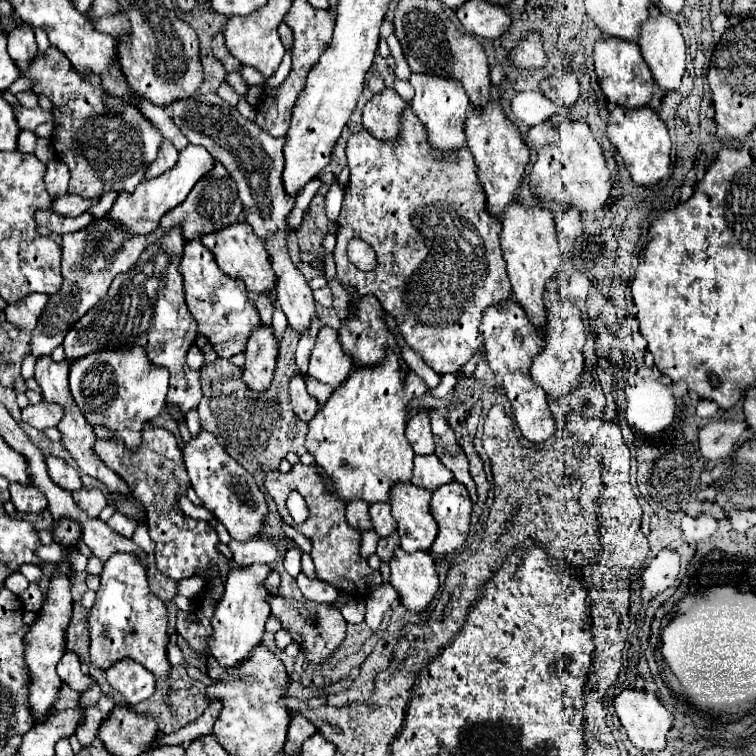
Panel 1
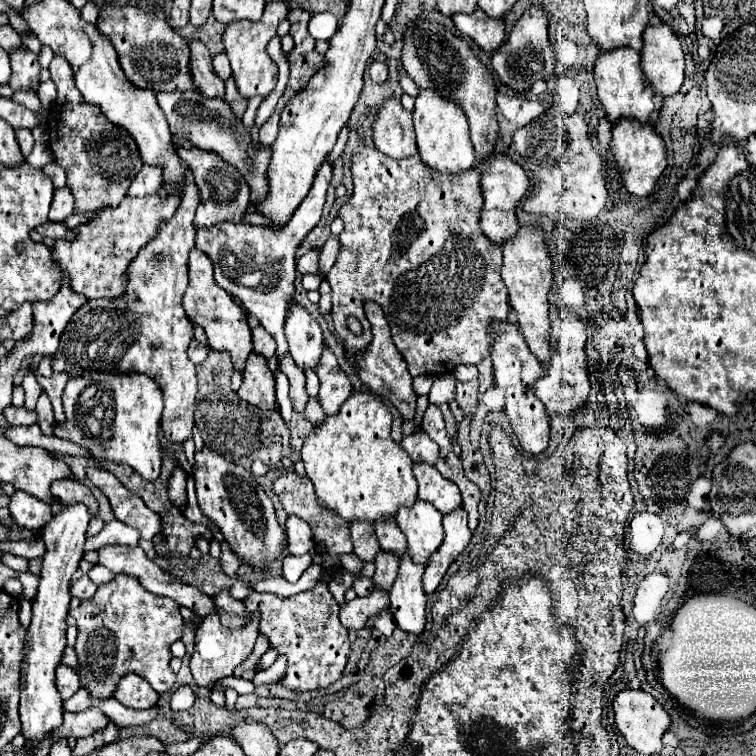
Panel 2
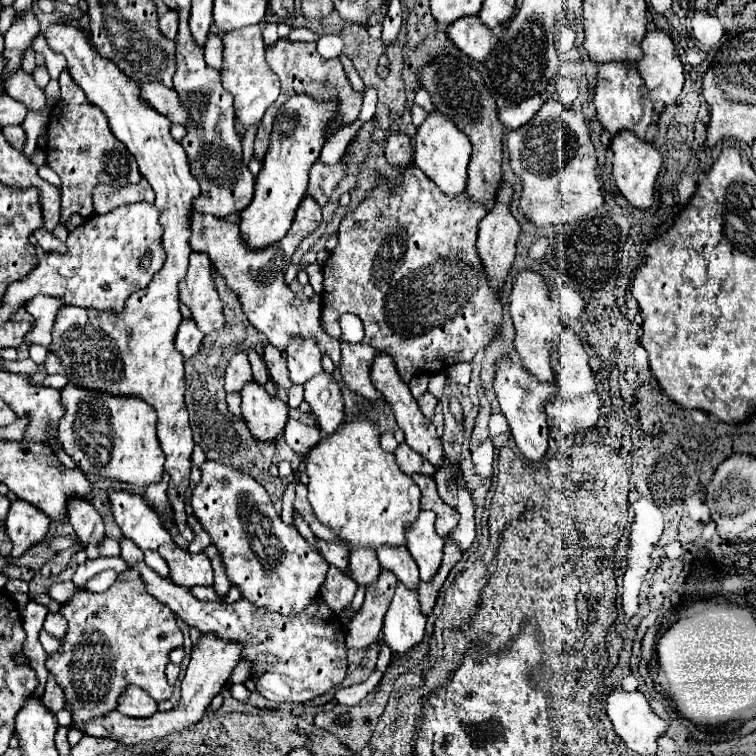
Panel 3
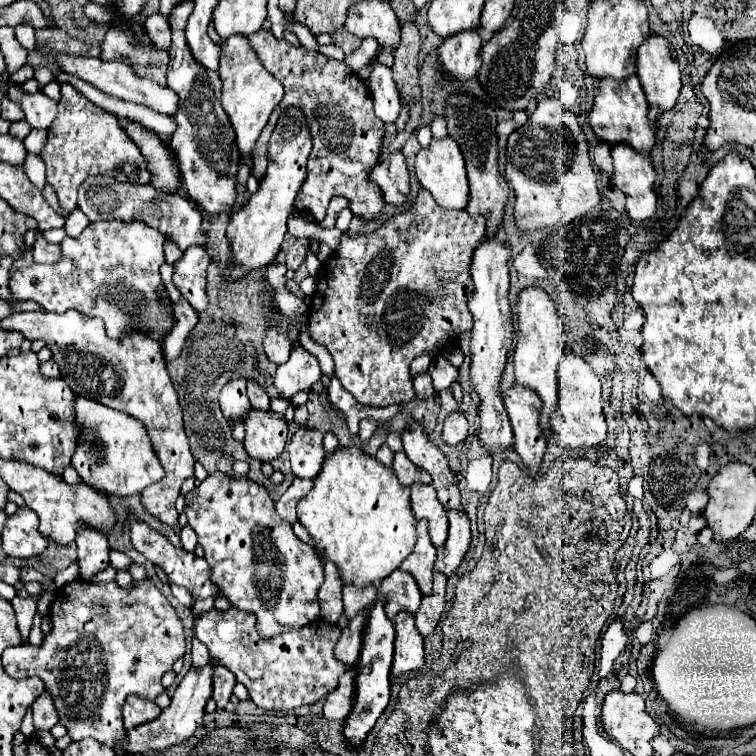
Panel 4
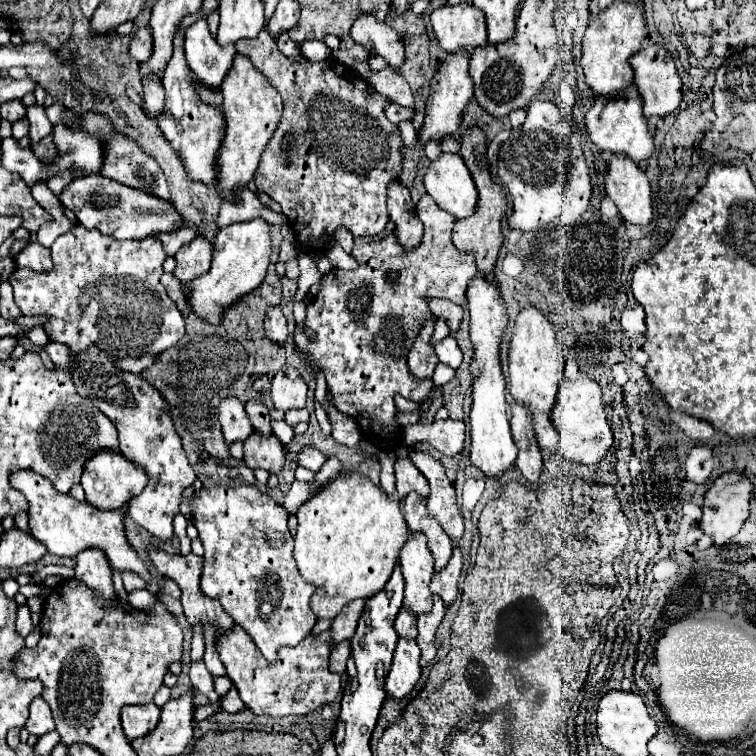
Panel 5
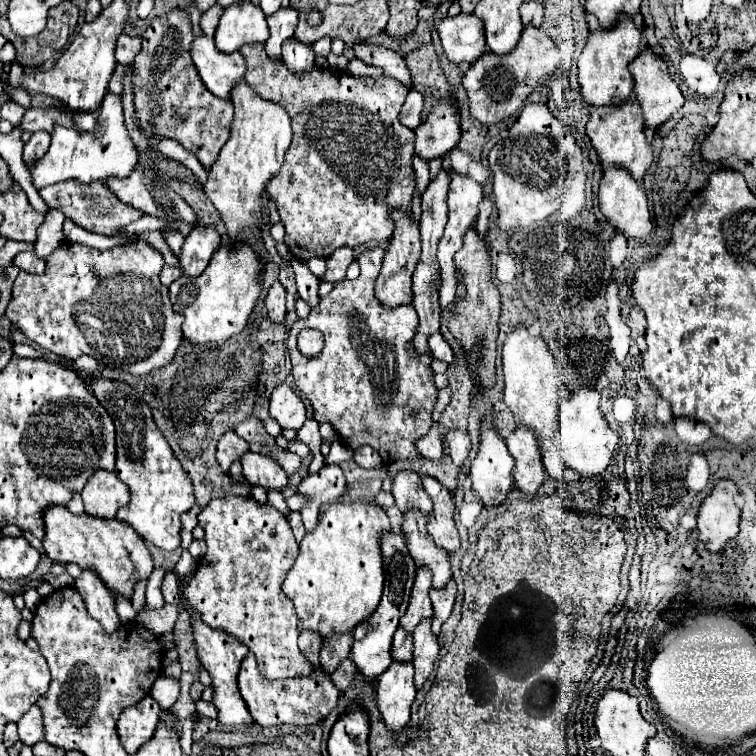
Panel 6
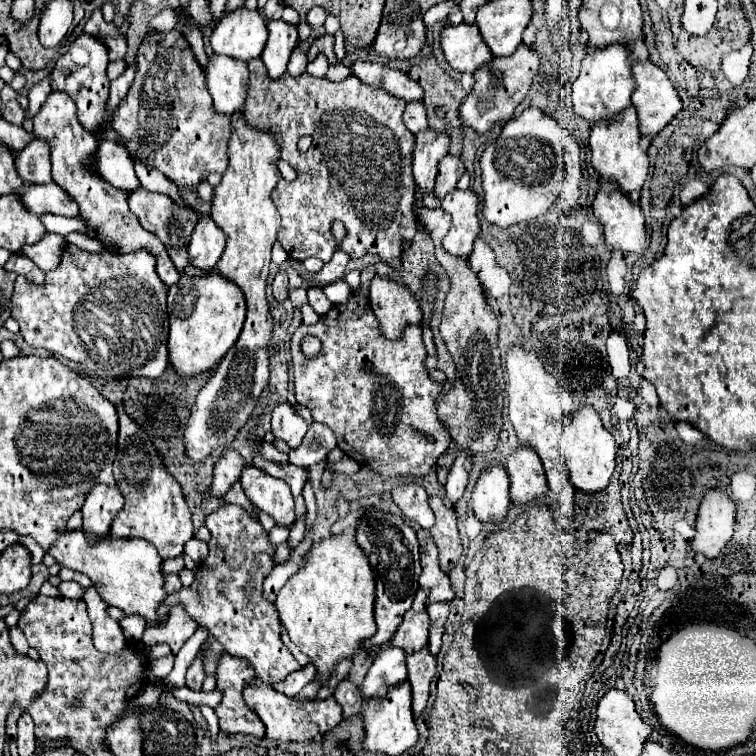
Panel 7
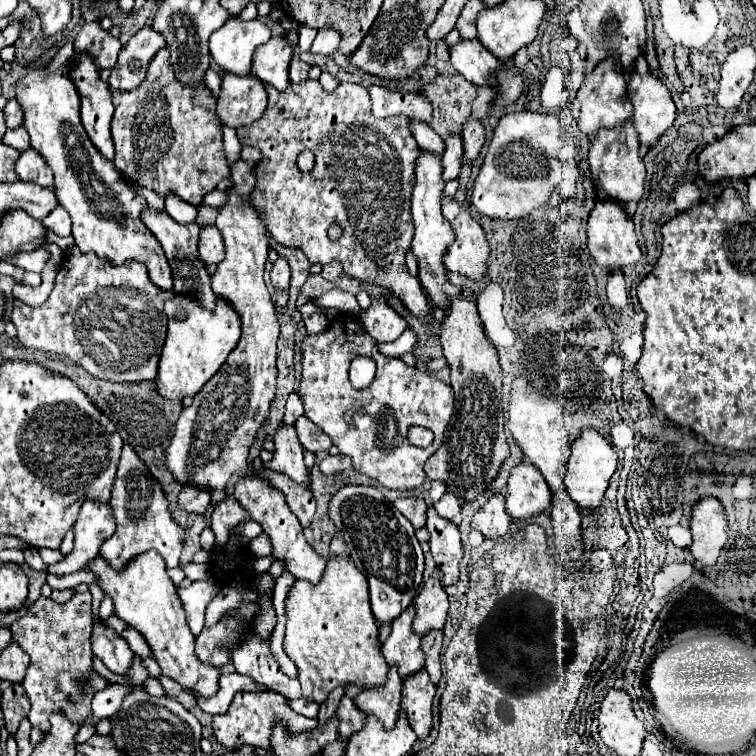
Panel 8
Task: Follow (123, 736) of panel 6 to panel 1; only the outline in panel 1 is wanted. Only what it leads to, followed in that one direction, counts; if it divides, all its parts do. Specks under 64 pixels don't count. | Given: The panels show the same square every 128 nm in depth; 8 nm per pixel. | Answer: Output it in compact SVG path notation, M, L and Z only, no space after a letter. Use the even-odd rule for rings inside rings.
M126 658L108 668L106 678L114 690L118 690L128 706L150 698L154 694L154 676L138 662Z

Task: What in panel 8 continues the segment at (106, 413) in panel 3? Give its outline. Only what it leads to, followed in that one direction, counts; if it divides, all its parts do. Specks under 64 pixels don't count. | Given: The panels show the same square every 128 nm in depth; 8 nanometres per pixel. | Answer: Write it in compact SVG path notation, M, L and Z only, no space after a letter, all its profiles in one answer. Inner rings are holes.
M86 500L80 508L74 524L74 550L54 566L48 566L50 574L72 574L82 570L90 560L96 558L102 542L116 530L112 508L102 502Z

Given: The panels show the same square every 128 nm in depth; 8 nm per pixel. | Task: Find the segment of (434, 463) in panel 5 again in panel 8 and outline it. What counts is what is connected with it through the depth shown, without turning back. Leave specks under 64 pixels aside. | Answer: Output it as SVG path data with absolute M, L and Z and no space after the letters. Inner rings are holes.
M428 508L428 522L426 528L430 530L430 550L436 566L442 572L442 586L454 586L460 576L460 560L462 560L462 542L458 528L440 518L436 510Z

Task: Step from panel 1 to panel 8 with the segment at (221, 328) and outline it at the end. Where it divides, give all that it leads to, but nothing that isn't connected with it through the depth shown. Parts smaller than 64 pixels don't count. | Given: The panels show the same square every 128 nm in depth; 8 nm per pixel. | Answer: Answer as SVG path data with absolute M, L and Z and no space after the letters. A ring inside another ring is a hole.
M216 226L202 228L198 250L200 250L200 260L204 260L206 264L218 264L220 260L224 260L224 242ZM186 486L180 490L178 496L178 506L186 512L194 512L194 514L204 514L208 504L212 502L212 494L210 492L192 492L192 486Z

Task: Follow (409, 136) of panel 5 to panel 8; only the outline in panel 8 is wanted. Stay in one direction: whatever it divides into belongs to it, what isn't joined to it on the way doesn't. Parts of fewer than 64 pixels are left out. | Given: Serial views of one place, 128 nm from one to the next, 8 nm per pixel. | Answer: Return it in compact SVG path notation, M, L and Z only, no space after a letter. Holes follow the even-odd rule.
M462 294L452 298L450 314L440 326L440 344L450 366L450 386L456 402L442 446L432 460L426 462L424 472L430 482L444 482L446 492L458 494L460 502L474 502L484 490L488 490L492 480L498 476L502 462L510 456L500 408L502 370L498 354L482 330L476 304L468 304Z

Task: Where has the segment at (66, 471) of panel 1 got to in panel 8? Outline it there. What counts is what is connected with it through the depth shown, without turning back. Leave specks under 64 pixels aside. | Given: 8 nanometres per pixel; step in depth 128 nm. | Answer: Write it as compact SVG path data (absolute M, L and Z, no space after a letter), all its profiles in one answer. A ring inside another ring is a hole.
M102 620L94 624L92 634L92 652L114 672L120 676L126 676L132 668L134 652L130 650L128 642L120 638L114 630L108 630Z

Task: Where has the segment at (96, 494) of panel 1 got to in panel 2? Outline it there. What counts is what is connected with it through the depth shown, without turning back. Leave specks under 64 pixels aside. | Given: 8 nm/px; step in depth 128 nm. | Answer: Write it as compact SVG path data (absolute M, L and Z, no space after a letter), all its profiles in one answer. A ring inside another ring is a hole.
M84 504L64 506L64 510L54 516L42 530L46 542L46 554L42 564L42 576L36 600L32 602L32 622L26 634L26 658L22 664L22 684L20 684L20 722L22 736L28 744L38 746L54 728L62 724L62 698L58 696L54 684L54 670L60 664L62 650L66 646L66 622L68 604L70 604L70 578L78 568L78 562L84 554L86 528L90 522L88 508Z

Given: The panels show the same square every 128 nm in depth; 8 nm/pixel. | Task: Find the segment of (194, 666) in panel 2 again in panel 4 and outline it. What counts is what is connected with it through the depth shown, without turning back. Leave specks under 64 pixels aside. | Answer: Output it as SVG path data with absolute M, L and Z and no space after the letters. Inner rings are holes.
M212 662L208 666L204 666L202 670L192 668L180 682L180 686L176 688L172 702L166 710L162 710L162 714L158 716L158 720L152 720L148 724L136 726L132 730L128 730L128 752L130 754L148 754L148 752L160 752L166 750L174 744L180 744L184 740L188 740L196 728L202 724L202 716L204 716L204 706L208 702L208 698L212 696Z

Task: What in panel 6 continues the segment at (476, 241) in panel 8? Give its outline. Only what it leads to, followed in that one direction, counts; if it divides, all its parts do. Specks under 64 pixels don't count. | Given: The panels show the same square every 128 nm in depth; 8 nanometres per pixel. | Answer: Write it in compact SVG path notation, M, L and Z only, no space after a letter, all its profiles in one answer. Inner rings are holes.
M450 170L452 182L450 182L450 190L448 190L448 224L444 230L444 236L438 242L438 262L442 268L442 288L440 288L440 306L448 308L454 302L454 290L456 290L456 280L454 280L454 264L452 264L452 256L456 254L456 250L462 248L462 240L464 234L468 232L468 228L472 228L472 224L478 218L478 206L482 202L482 188L478 182L474 182L472 178L464 178L458 172Z

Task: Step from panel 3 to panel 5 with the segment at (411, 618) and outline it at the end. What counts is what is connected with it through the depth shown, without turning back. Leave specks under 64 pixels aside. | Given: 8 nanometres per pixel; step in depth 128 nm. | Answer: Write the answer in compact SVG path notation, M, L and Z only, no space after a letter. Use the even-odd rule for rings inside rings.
M398 640L392 668L386 674L384 690L392 700L402 700L416 686L420 678L420 648L416 640Z

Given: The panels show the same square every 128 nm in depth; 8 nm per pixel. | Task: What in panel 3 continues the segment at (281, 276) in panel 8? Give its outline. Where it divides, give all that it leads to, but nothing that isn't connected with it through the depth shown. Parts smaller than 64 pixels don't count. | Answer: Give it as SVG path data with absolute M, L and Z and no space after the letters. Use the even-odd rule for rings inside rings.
M272 344L264 346L264 362L272 374L272 378L278 382L282 388L292 388L292 382L288 380L288 368L286 368L286 352L272 348Z

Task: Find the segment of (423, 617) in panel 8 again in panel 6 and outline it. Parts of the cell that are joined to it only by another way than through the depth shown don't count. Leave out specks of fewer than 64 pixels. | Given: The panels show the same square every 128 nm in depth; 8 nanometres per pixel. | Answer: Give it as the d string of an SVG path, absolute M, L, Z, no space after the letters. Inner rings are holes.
M408 512L404 516L402 530L408 540L410 556L416 558L416 562L420 566L426 566L432 572L432 576L434 576L432 588L436 588L436 590L444 588L448 584L448 580L452 578L450 558L434 544L430 532L426 530L426 516L422 516L420 512Z

